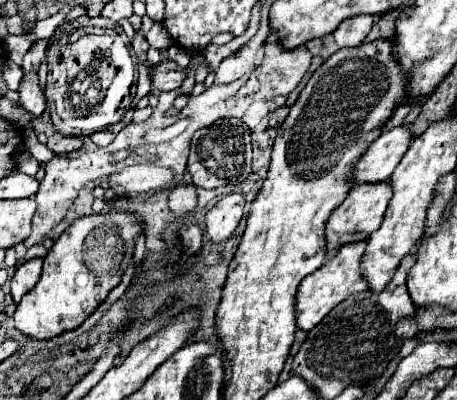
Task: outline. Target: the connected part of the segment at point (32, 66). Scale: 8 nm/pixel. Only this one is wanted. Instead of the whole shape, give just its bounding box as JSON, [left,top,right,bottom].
[22,40,48,72]

